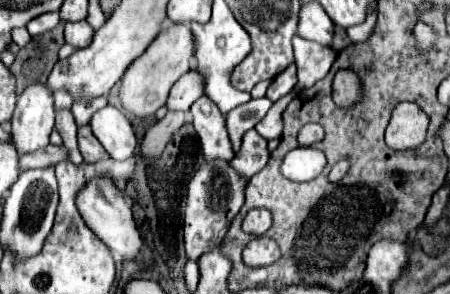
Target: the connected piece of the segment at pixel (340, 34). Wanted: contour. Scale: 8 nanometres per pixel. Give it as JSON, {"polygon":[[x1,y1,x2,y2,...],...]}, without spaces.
{"polygon":[[334,26,334,36,332,36,330,48,332,48,334,52,340,52,340,50,344,50,344,48,350,46,350,44,352,44,352,40,346,36,346,30,340,28,340,26]]}

